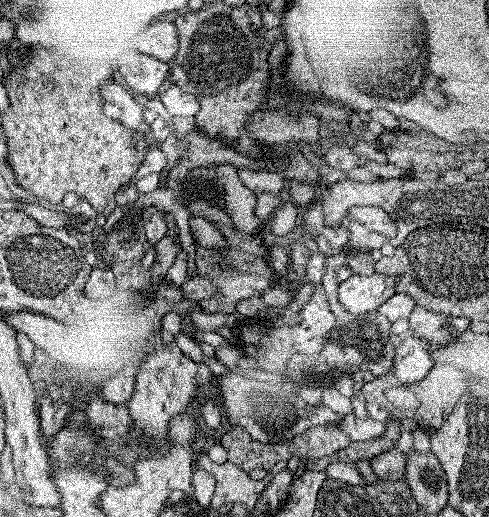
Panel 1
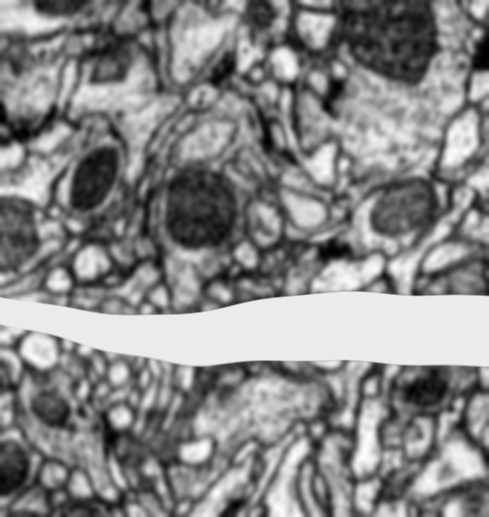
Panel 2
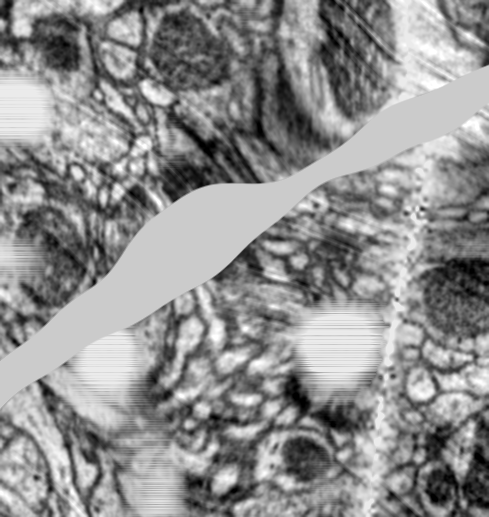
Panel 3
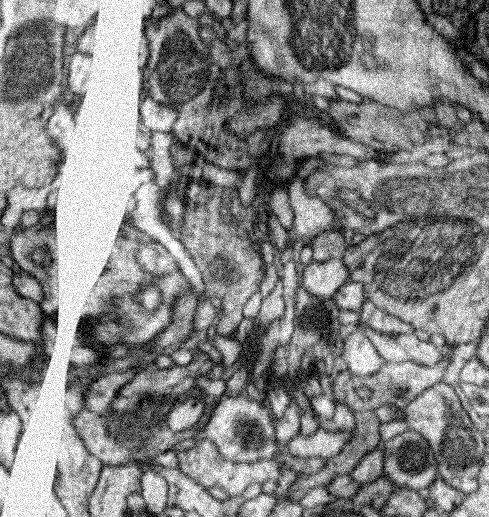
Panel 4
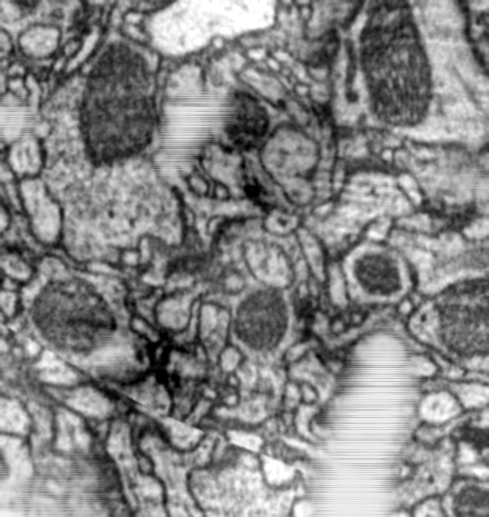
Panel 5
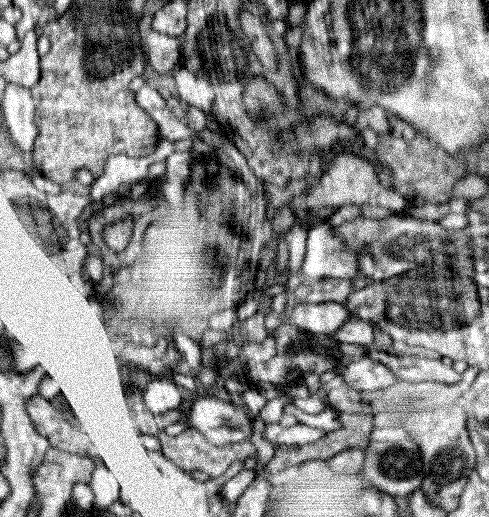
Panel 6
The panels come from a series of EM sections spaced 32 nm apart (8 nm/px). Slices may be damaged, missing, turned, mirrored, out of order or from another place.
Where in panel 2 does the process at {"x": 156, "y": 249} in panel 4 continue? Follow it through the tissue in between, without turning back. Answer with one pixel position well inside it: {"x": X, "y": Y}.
{"x": 264, "y": 219}

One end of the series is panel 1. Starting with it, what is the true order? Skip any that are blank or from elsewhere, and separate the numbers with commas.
1, 3, 4, 6, 5, 2

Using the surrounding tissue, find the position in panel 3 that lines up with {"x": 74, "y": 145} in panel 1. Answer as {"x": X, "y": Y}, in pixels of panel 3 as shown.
{"x": 70, "y": 120}

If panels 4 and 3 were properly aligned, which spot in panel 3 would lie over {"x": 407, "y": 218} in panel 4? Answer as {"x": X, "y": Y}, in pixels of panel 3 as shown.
{"x": 445, "y": 266}

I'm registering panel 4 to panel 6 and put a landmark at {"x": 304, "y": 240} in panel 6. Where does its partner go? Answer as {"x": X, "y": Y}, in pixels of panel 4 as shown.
{"x": 287, "y": 203}

